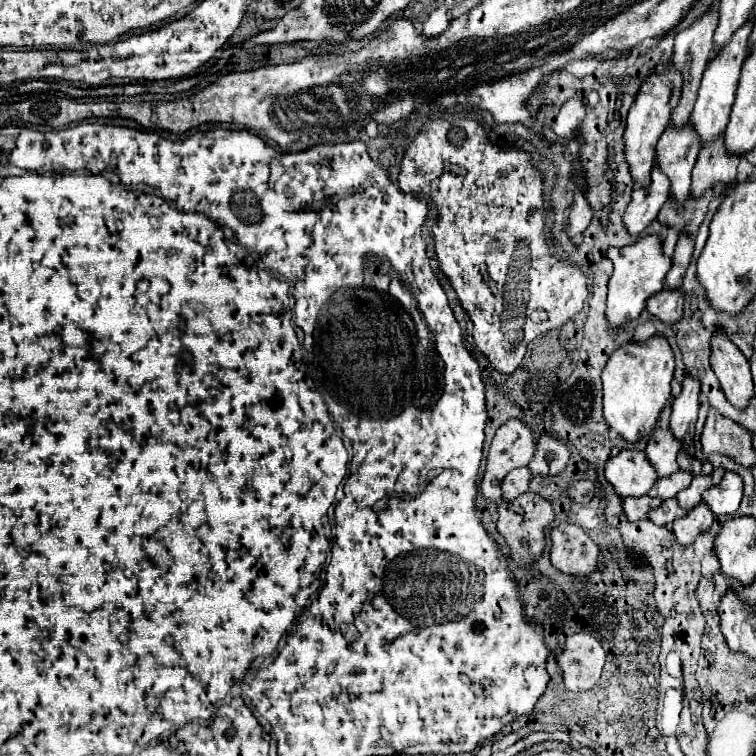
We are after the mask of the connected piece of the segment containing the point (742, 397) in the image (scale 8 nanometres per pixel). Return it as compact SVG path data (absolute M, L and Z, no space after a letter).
M716 334L712 338L712 356L710 364L714 374L720 380L720 386L728 398L728 402L736 408L748 406L748 402L754 396L754 384L750 374L750 362L746 356L728 342L726 336Z

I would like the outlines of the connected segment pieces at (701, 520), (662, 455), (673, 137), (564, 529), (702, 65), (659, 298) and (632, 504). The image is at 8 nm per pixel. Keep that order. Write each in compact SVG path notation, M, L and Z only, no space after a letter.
M698 504L694 510L686 514L686 518L678 518L674 522L674 536L680 542L680 546L692 544L702 532L708 532L714 522L714 514L708 510L706 504Z
M660 426L654 428L648 446L646 446L646 458L652 462L652 468L656 468L658 478L668 478L668 474L674 474L678 470L676 454L680 452L680 442L672 436L672 432Z
M692 126L680 130L668 128L656 146L656 164L662 174L670 180L670 196L678 206L684 206L690 196L690 174L698 158L700 144Z
M558 524L550 532L550 540L550 562L560 572L586 576L596 568L598 546L586 536L580 526Z
M708 10L708 12L706 12L702 18L698 18L690 28L678 32L676 38L674 38L672 64L676 64L676 70L678 70L678 68L682 70L682 78L684 78L680 102L678 102L676 110L672 112L672 126L674 126L674 128L684 126L684 122L688 122L688 116L690 116L690 112L692 112L692 108L694 108L696 92L698 92L702 74L704 74L704 70L706 70L706 64L708 64L708 60L710 60L710 54L712 54L712 34L714 34L714 28L716 28L716 12Z
M662 290L662 294L656 294L646 302L646 310L664 324L674 326L682 318L682 304L684 296L680 290Z
M648 496L624 500L624 514L626 514L626 518L634 520L634 522L648 518L648 502L650 502Z

